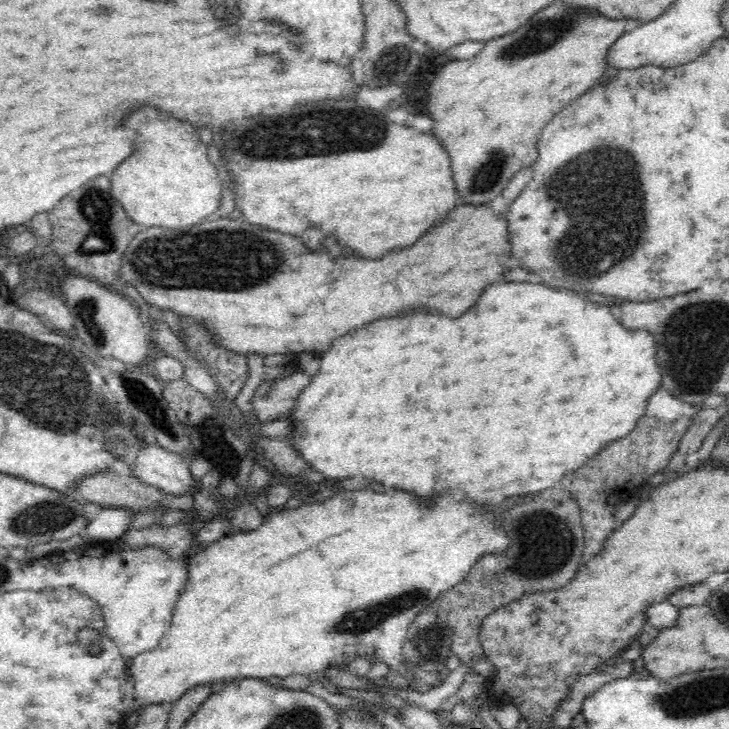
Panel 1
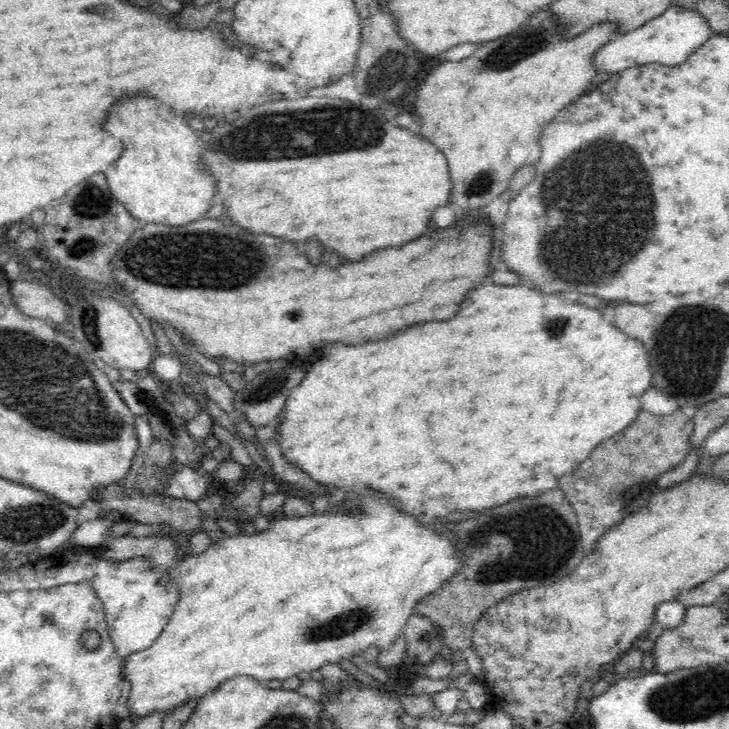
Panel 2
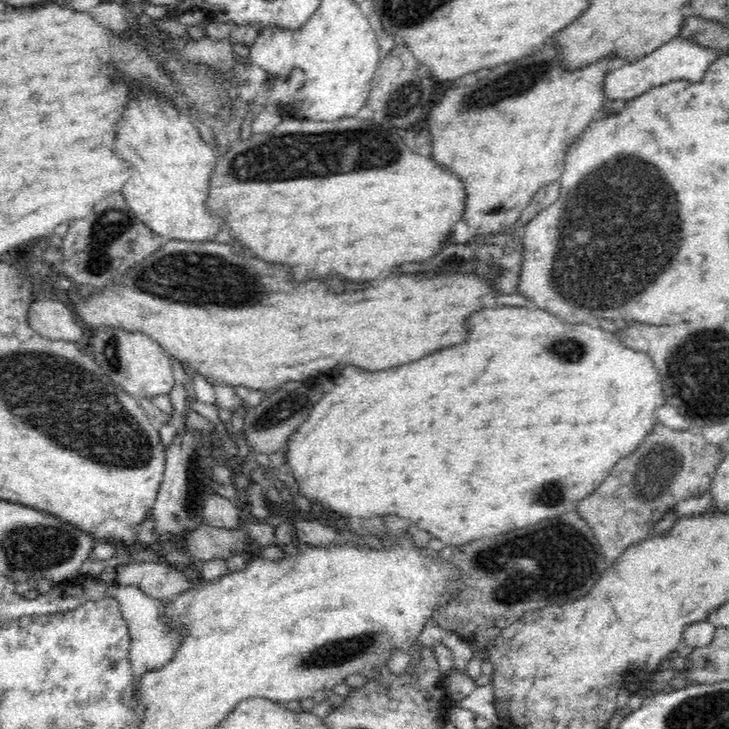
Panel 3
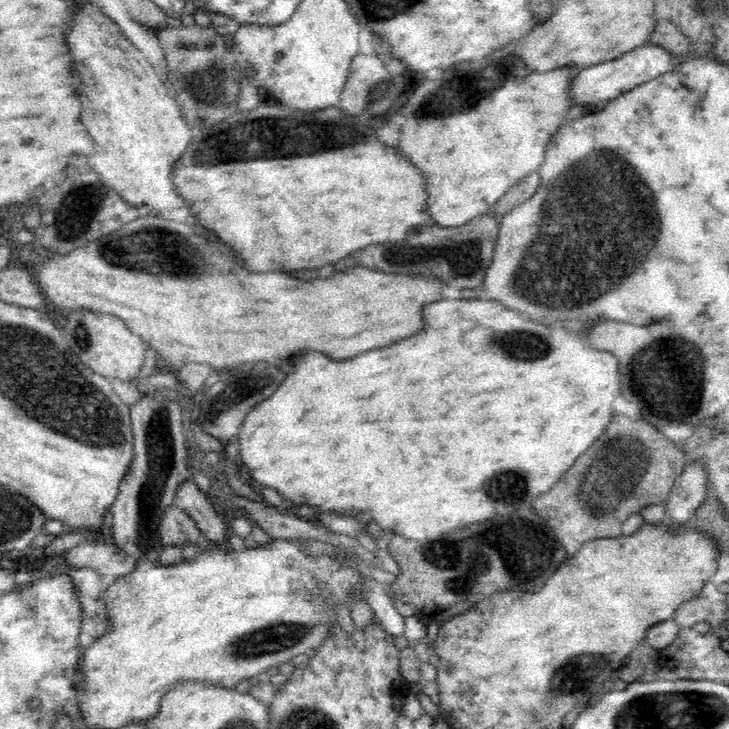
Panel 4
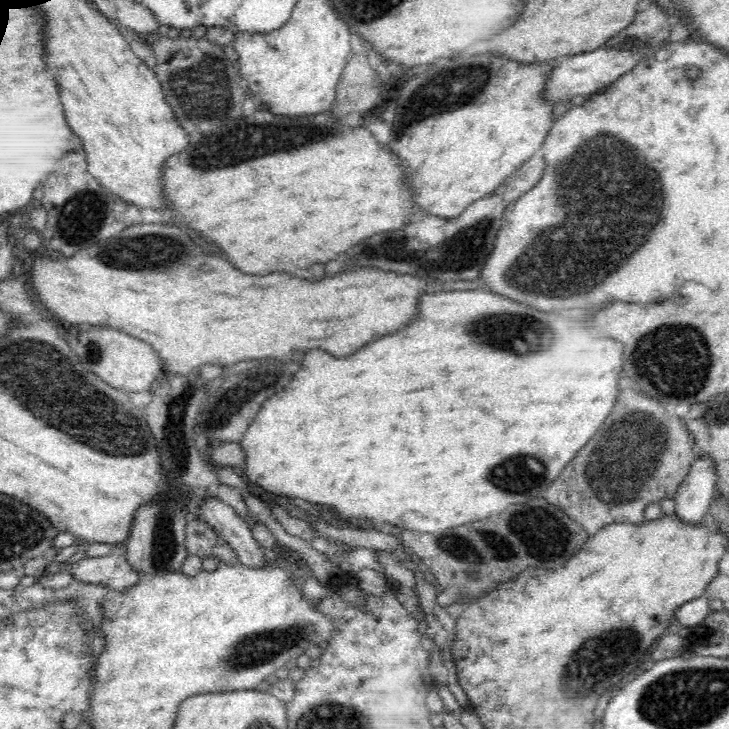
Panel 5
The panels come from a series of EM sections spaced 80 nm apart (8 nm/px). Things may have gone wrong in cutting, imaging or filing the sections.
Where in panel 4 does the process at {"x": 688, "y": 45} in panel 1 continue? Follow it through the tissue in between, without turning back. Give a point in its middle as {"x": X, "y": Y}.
{"x": 607, "y": 81}

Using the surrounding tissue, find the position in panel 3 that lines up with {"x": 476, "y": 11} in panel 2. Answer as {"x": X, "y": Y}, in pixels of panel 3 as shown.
{"x": 497, "y": 31}

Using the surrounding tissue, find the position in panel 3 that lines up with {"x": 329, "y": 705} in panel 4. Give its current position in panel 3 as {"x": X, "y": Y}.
{"x": 377, "y": 721}

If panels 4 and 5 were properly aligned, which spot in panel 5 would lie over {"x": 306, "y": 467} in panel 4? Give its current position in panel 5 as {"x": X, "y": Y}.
{"x": 321, "y": 463}

